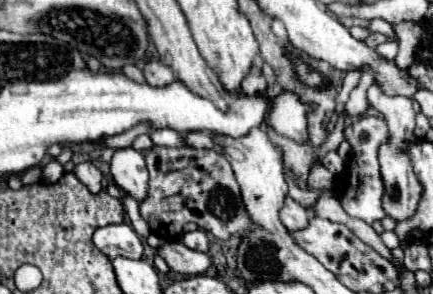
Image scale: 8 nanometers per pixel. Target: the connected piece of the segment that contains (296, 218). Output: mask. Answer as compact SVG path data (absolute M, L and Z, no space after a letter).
M287 196L285 204L281 208L281 222L287 226L289 232L297 232L297 230L303 230L309 226L309 216L301 204L297 204L293 198Z

